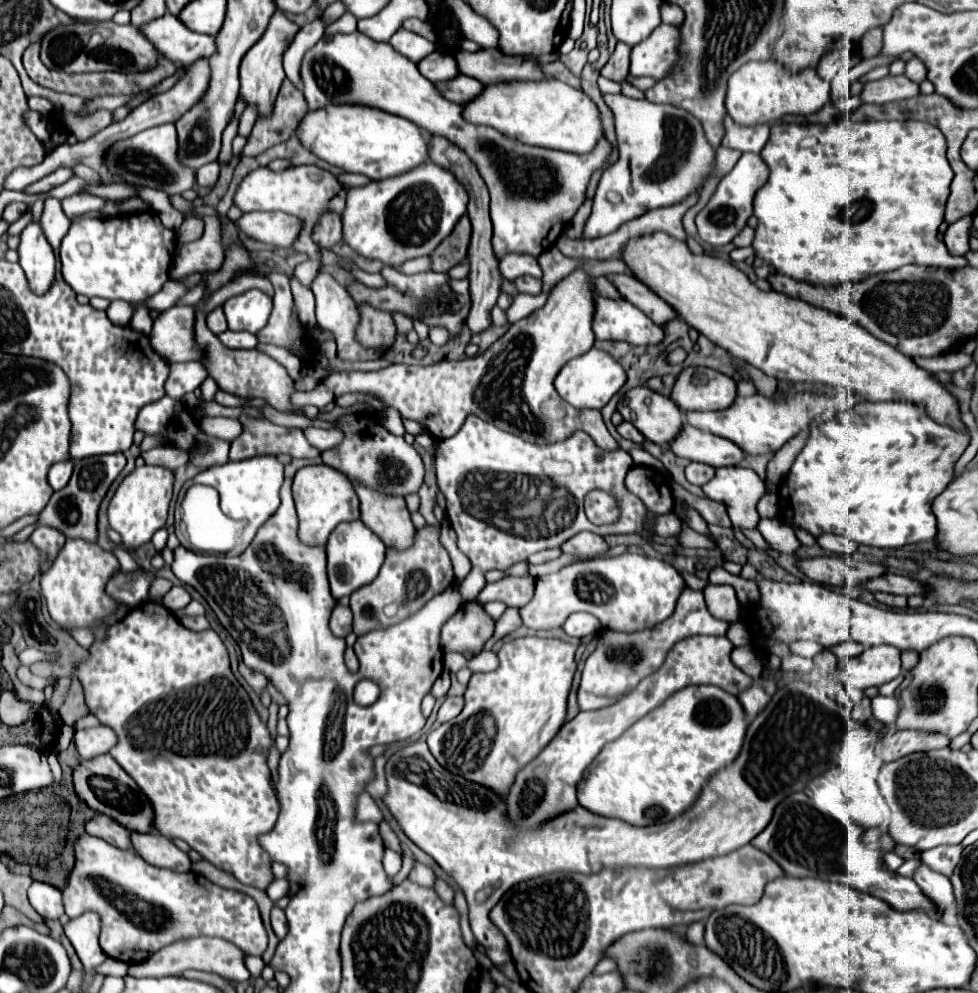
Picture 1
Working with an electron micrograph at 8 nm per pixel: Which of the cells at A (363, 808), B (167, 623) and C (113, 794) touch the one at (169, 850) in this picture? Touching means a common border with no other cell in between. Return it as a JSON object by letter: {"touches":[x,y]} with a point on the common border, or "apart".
{"A":"apart","B":{"touches":[162,835]},"C":{"touches":[142,832]}}

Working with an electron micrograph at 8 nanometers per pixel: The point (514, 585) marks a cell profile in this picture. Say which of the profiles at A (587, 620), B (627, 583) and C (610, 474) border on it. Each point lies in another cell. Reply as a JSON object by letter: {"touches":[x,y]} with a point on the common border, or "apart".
{"A":"apart","B":{"touches":[532,595]},"C":{"touches":[479,591]}}

